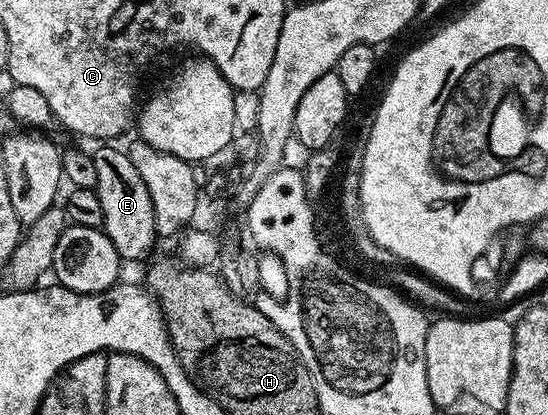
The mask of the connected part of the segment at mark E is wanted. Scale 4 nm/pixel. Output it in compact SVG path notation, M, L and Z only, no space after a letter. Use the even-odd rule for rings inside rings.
M100 146L97 147L100 149L92 152L94 167L98 173L95 189L98 202L102 202L102 231L108 235L110 242L114 242L114 250L118 250L121 261L147 261L153 255L152 247L158 241L154 202L150 202L150 190L146 190L146 182L142 182L138 170L134 170L134 162L130 162L127 151L120 149L119 152L112 147L116 146Z

